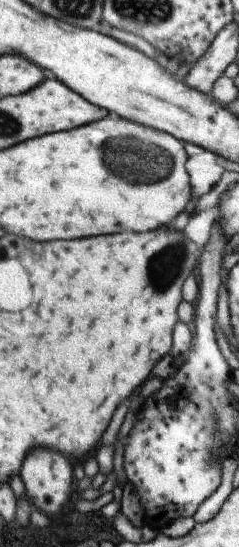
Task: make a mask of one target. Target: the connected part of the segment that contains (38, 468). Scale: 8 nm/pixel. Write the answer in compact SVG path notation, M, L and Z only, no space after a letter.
M33 448L31 452L27 452L19 468L19 478L23 480L26 498L32 509L36 509L48 518L57 514L57 510L61 510L63 502L71 492L71 468L67 458L47 448Z

